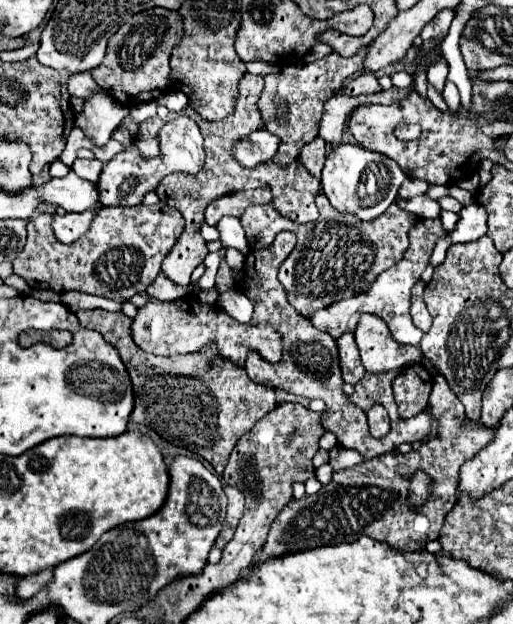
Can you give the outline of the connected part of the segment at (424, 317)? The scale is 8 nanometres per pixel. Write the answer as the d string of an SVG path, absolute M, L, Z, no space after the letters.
M417 281L417 285L413 287L413 297L411 297L411 317L419 329L427 331L431 327L431 315L423 303L423 289L425 289L425 283Z

